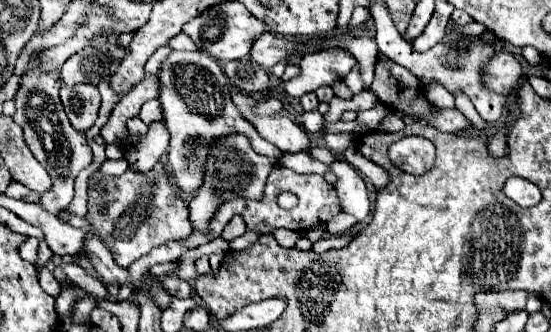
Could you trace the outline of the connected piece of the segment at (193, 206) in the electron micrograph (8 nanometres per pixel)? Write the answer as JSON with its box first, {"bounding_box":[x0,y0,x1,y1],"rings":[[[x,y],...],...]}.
{"bounding_box":[189,137,275,231],"rings":[[[227,137],[223,141],[217,141],[215,145],[211,145],[203,185],[201,185],[199,193],[195,193],[195,197],[189,203],[191,225],[199,231],[207,231],[209,221],[213,217],[213,211],[227,197],[245,195],[245,197],[257,199],[257,201],[263,199],[263,187],[267,181],[267,173],[271,173],[273,167],[275,167],[275,159],[253,153],[249,141],[245,137]]]}

